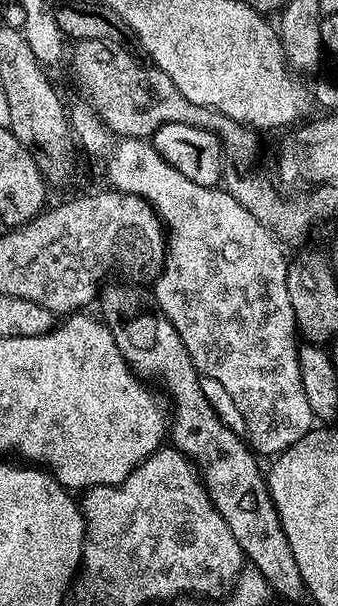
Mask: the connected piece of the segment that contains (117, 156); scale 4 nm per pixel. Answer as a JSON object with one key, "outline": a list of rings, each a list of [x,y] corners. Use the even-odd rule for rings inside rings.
{"outline":[[[87,103],[79,104],[68,109],[68,120],[77,146],[83,152],[85,149],[90,156],[104,161],[104,173],[108,176],[109,183],[112,184],[109,186],[115,192],[133,193],[136,197],[143,197],[152,206],[152,210],[160,216],[166,230],[166,252],[164,264],[160,268],[160,273],[154,279],[154,286],[156,285],[154,296],[157,305],[166,315],[166,319],[170,319],[170,323],[174,323],[174,331],[182,339],[194,367],[201,375],[210,379],[218,379],[218,383],[222,383],[222,387],[226,387],[227,393],[234,398],[238,411],[242,411],[243,432],[246,434],[247,444],[257,454],[269,453],[269,455],[275,455],[281,453],[284,449],[289,449],[291,445],[298,443],[298,439],[302,439],[314,428],[314,418],[310,411],[310,403],[306,400],[306,391],[302,391],[296,316],[294,315],[294,307],[290,307],[290,291],[286,291],[289,258],[284,257],[285,246],[281,244],[271,229],[268,229],[262,223],[258,223],[258,219],[254,219],[254,215],[250,215],[250,211],[246,211],[246,207],[242,207],[242,203],[238,203],[238,199],[234,199],[234,195],[230,195],[227,189],[190,183],[190,179],[186,179],[186,175],[182,175],[182,171],[174,171],[174,167],[170,167],[170,163],[166,163],[166,159],[162,159],[162,155],[158,155],[158,151],[152,146],[151,140],[117,136],[104,124],[104,120],[100,118],[91,105]]]}

